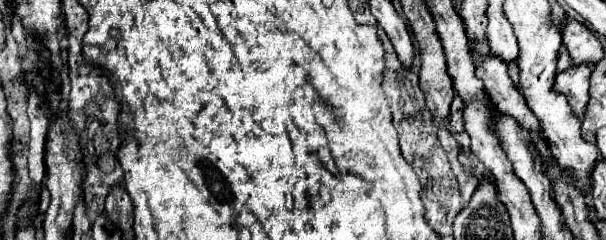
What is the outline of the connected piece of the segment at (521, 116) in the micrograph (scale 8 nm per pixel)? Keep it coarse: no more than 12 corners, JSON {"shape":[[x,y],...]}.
{"shape":[[473,59],[491,103],[521,129],[543,137],[539,119],[501,59]]}

